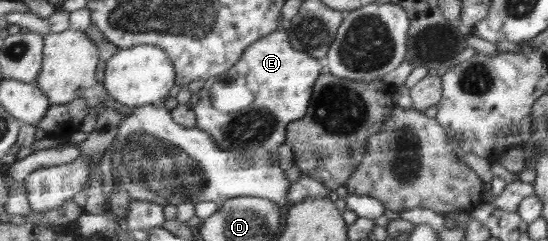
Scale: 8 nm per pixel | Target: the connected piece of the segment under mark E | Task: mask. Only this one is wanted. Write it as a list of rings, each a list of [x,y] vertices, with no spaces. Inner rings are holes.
[[[285,28],[275,30],[275,34],[267,38],[259,38],[255,46],[243,55],[243,62],[234,66],[229,72],[218,77],[208,78],[202,82],[202,88],[195,92],[189,105],[197,114],[197,127],[209,132],[223,150],[255,150],[258,146],[272,154],[273,165],[279,166],[279,146],[285,142],[285,126],[293,120],[299,120],[307,112],[311,88],[315,78],[319,77],[319,62],[311,55],[301,50],[295,50],[290,44],[290,36]],[[237,76],[246,78],[246,85],[251,90],[254,99],[248,106],[239,111],[229,113],[219,112],[212,106],[211,87],[215,83],[231,80]],[[245,118],[245,120],[237,120]]]

